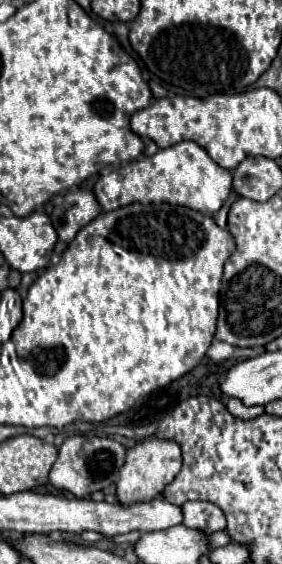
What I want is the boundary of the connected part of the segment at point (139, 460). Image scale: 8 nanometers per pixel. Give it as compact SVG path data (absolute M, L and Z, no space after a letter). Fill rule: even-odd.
M139 441L133 449L127 449L125 465L119 469L119 481L117 481L117 501L123 505L131 503L149 503L157 495L163 493L167 483L175 479L175 475L181 471L181 449L175 441Z

